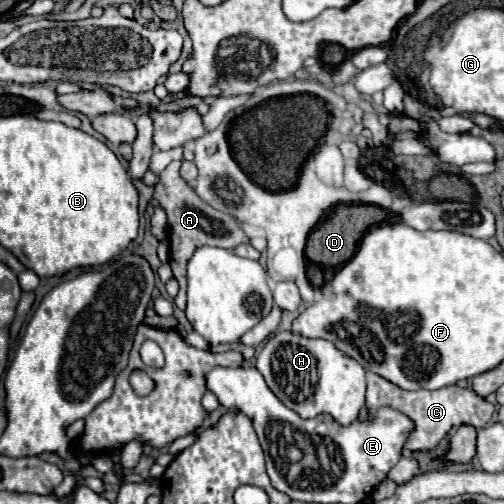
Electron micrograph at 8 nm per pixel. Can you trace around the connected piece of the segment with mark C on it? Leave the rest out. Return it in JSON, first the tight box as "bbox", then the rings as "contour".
{"bbox":[367,372,495,452],"contour":[[[367,372],[367,410],[373,414],[381,406],[391,406],[391,408],[407,414],[415,422],[415,430],[411,432],[411,436],[405,444],[405,448],[409,448],[413,452],[437,448],[437,444],[447,436],[447,432],[453,426],[459,426],[459,424],[475,424],[475,428],[487,426],[487,422],[491,420],[493,410],[495,410],[493,404],[475,396],[475,392],[471,392],[471,388],[447,386],[447,388],[433,390],[433,392],[429,392],[429,390],[409,392],[409,390],[403,390],[403,388],[391,384],[389,380],[381,378],[375,372]]]}

